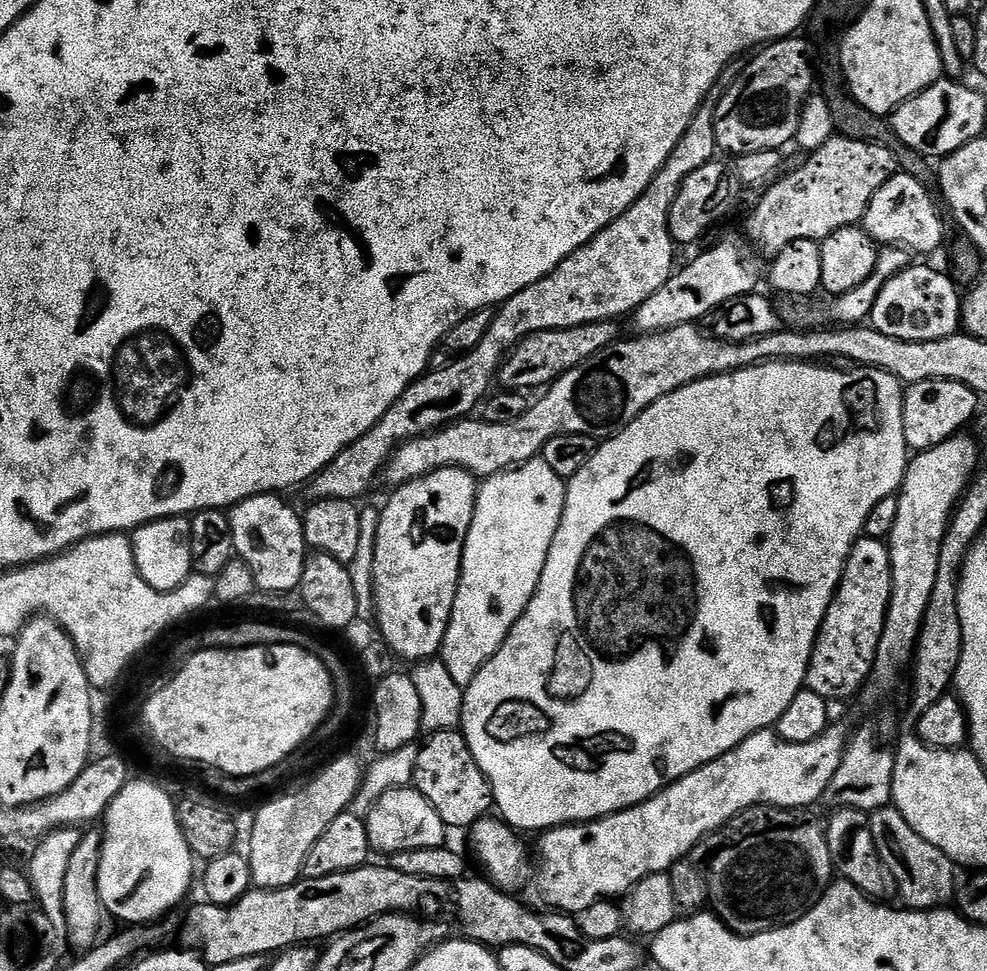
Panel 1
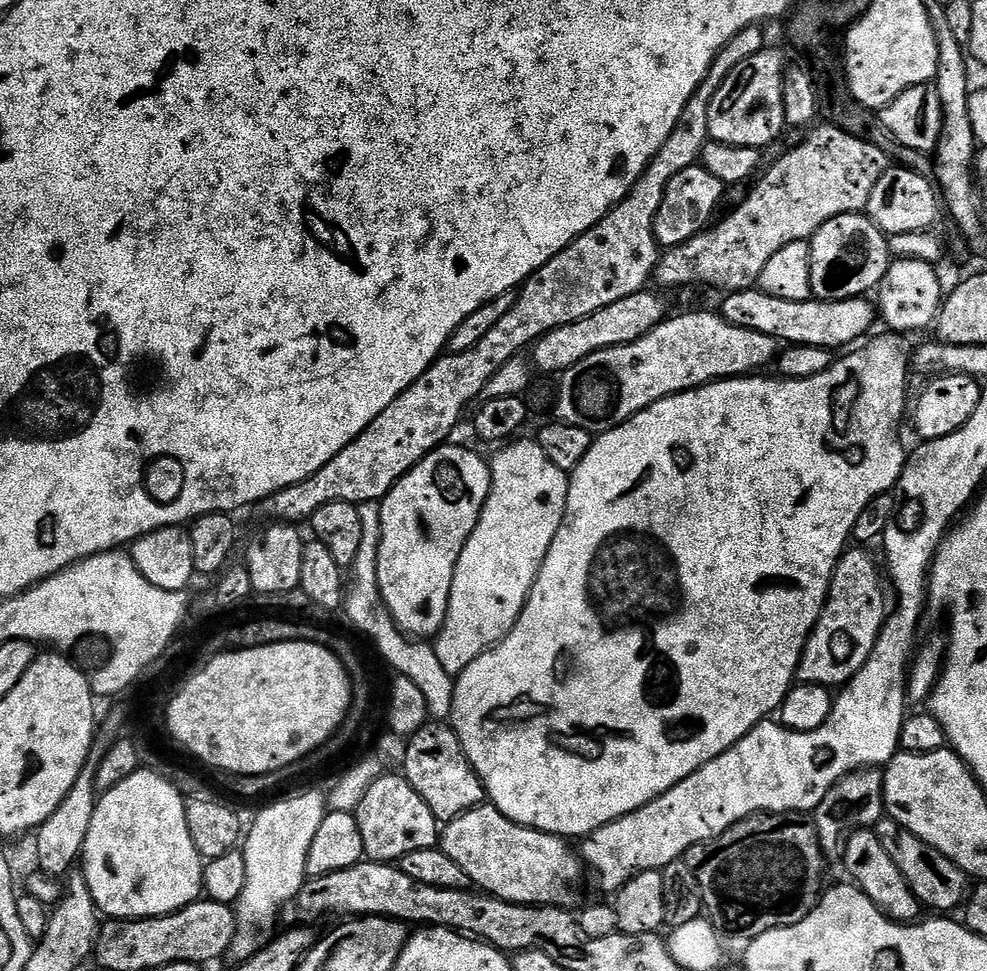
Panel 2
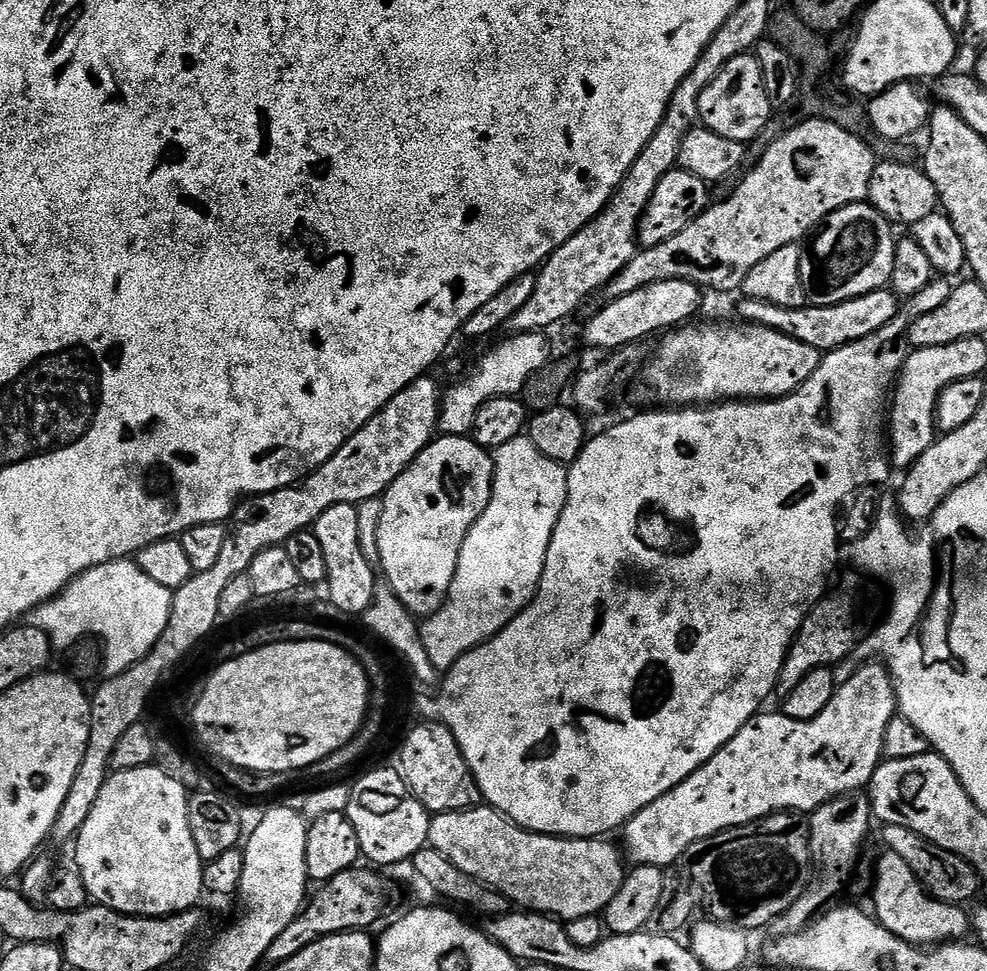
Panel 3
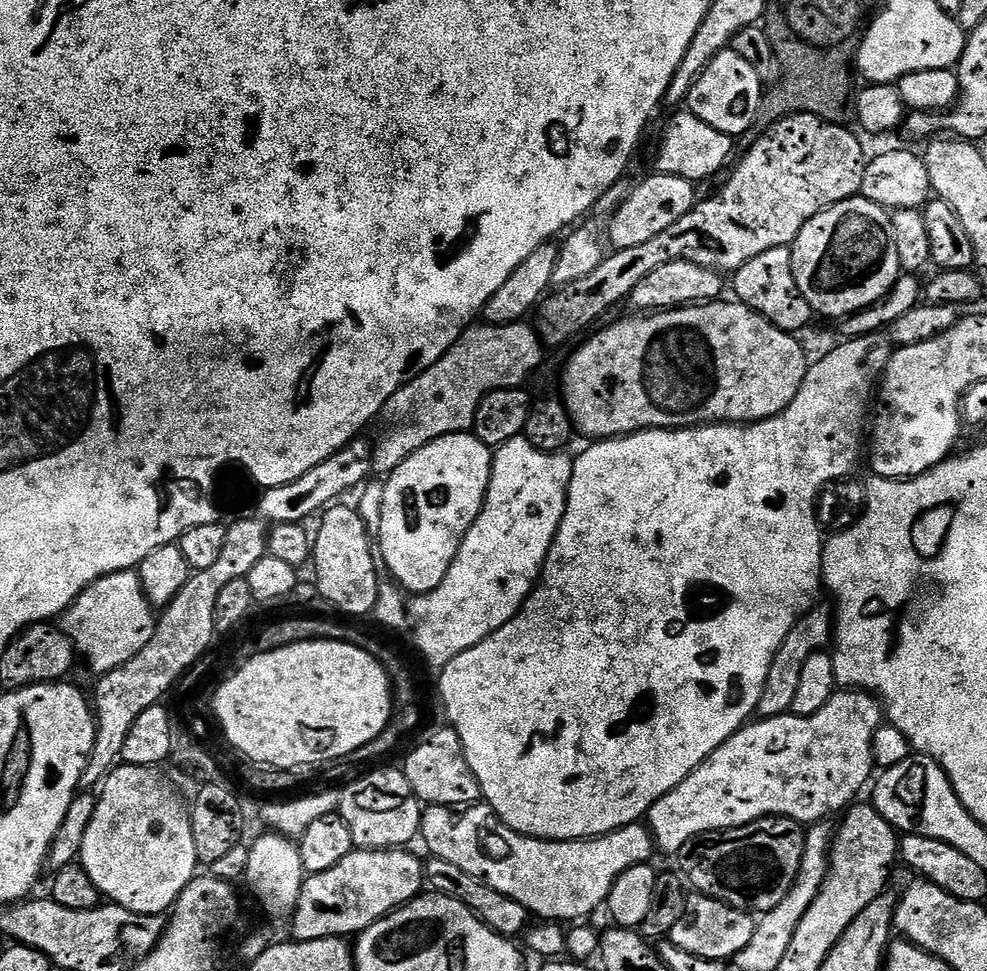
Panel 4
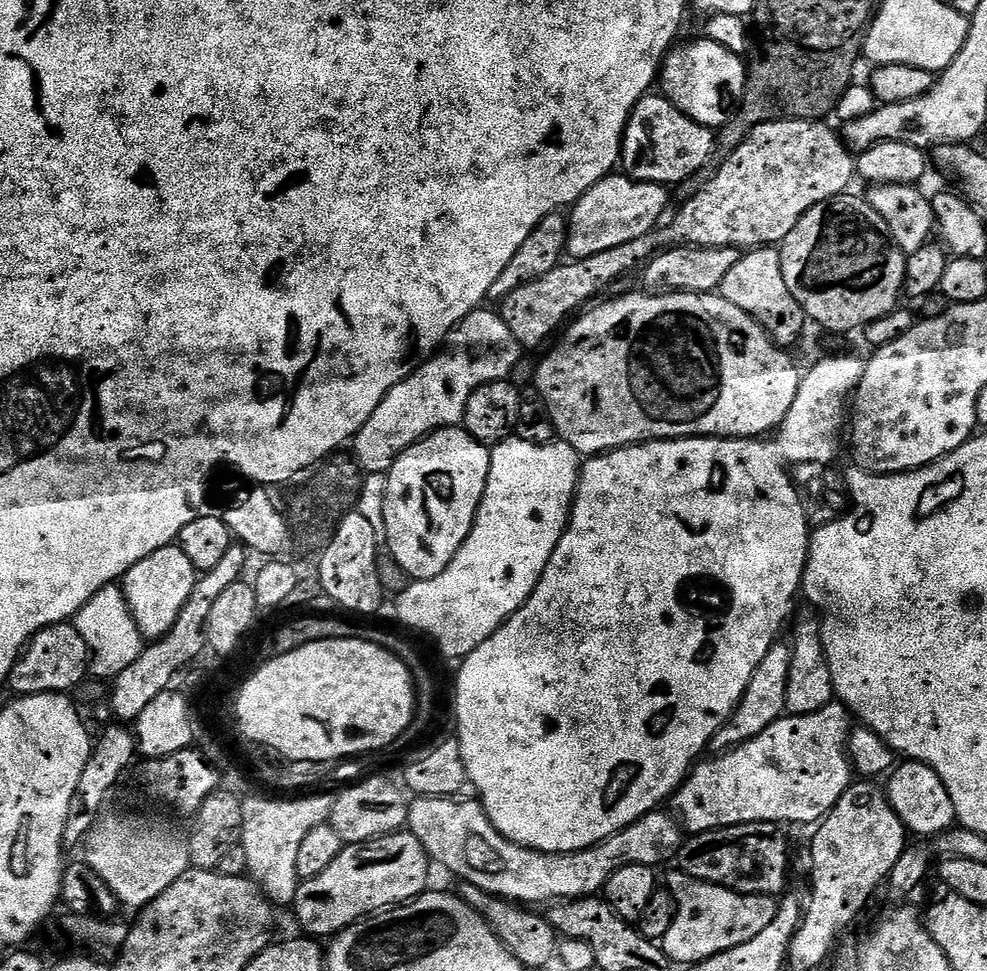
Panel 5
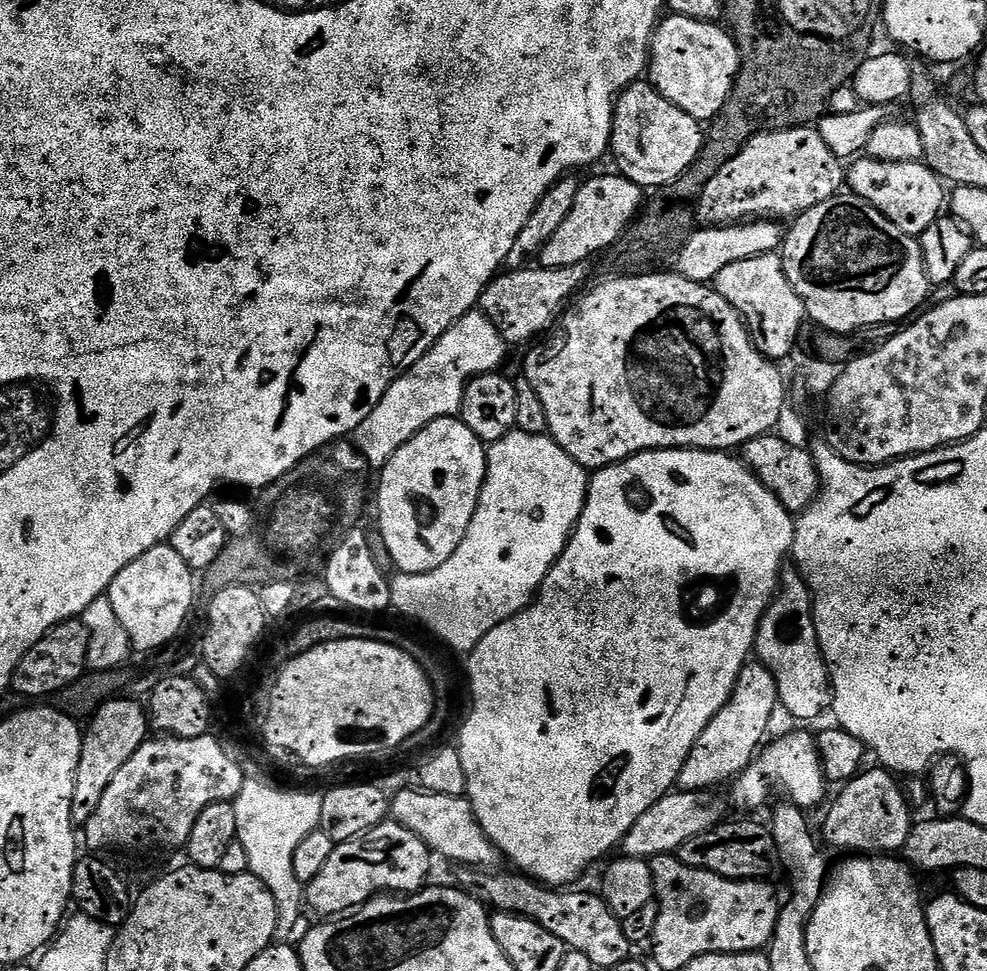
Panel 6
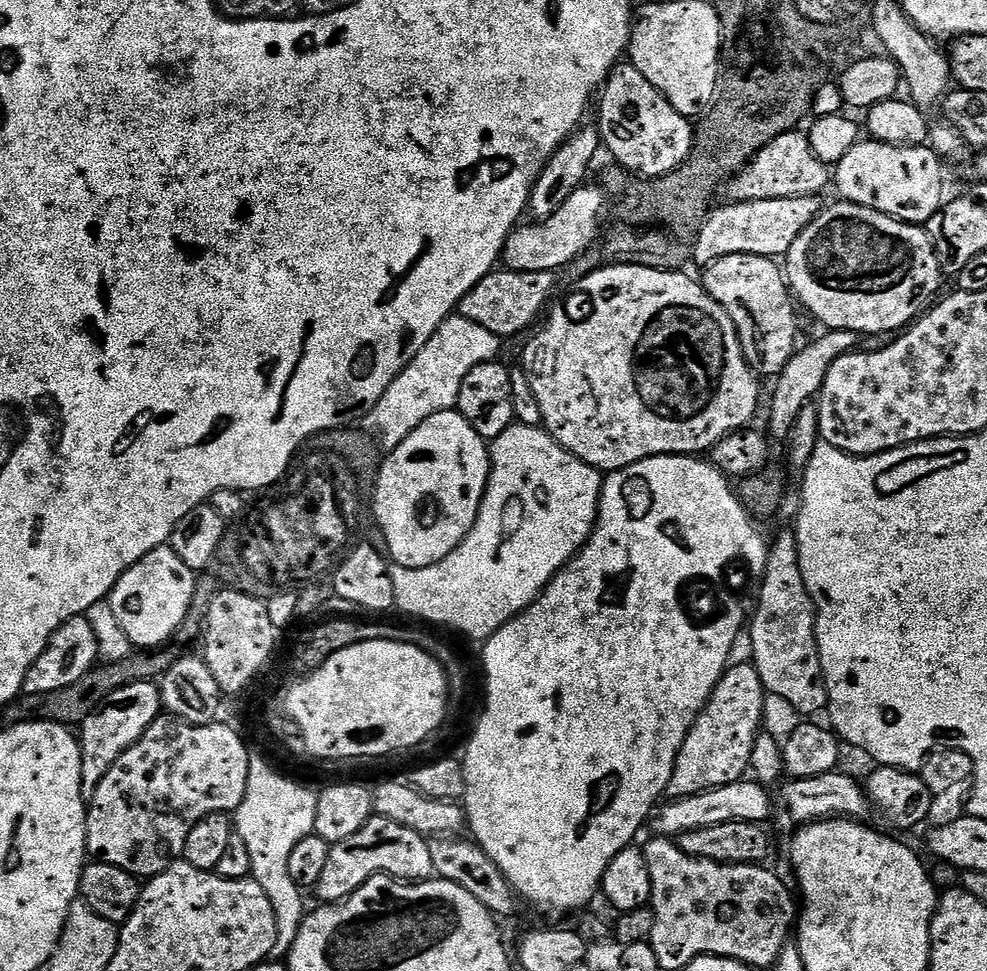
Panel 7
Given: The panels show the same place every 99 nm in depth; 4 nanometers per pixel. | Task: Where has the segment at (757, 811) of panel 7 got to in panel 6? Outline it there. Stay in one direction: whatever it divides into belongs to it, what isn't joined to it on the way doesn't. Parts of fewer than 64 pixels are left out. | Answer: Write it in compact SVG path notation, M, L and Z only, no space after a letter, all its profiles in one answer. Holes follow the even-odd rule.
M673 790L667 792L630 830L620 841L618 848L621 853L630 858L651 861L658 856L671 856L679 853L681 846L690 842L690 838L698 838L698 834L706 834L711 828L717 828L719 824L725 823L724 804L715 800L715 795L704 792L686 792Z

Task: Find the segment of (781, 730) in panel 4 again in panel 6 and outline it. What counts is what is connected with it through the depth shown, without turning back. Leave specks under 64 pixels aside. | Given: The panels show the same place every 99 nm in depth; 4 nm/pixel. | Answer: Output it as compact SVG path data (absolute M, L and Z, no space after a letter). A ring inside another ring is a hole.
M788 732L773 744L765 743L746 771L731 781L731 788L732 800L740 808L760 808L775 792L781 792L787 803L805 810L823 805L824 791L829 791L830 785L824 778L817 737L808 732Z

